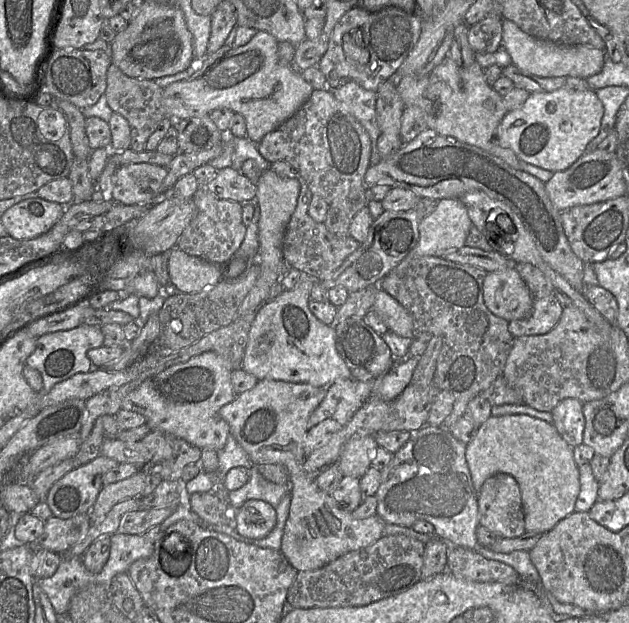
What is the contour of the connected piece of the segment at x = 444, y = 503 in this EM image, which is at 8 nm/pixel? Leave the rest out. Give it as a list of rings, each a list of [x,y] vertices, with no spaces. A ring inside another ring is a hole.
[[[426,424],[418,431],[411,432],[408,442],[393,455],[388,466],[381,470],[381,483],[374,495],[378,501],[377,515],[389,524],[411,527],[418,520],[425,520],[434,527],[434,535],[450,546],[469,548],[481,556],[511,566],[521,578],[541,581],[539,573],[530,559],[529,551],[516,550],[510,553],[492,551],[479,544],[476,530],[479,525],[478,499],[466,461],[466,445],[453,434],[441,427]]]

